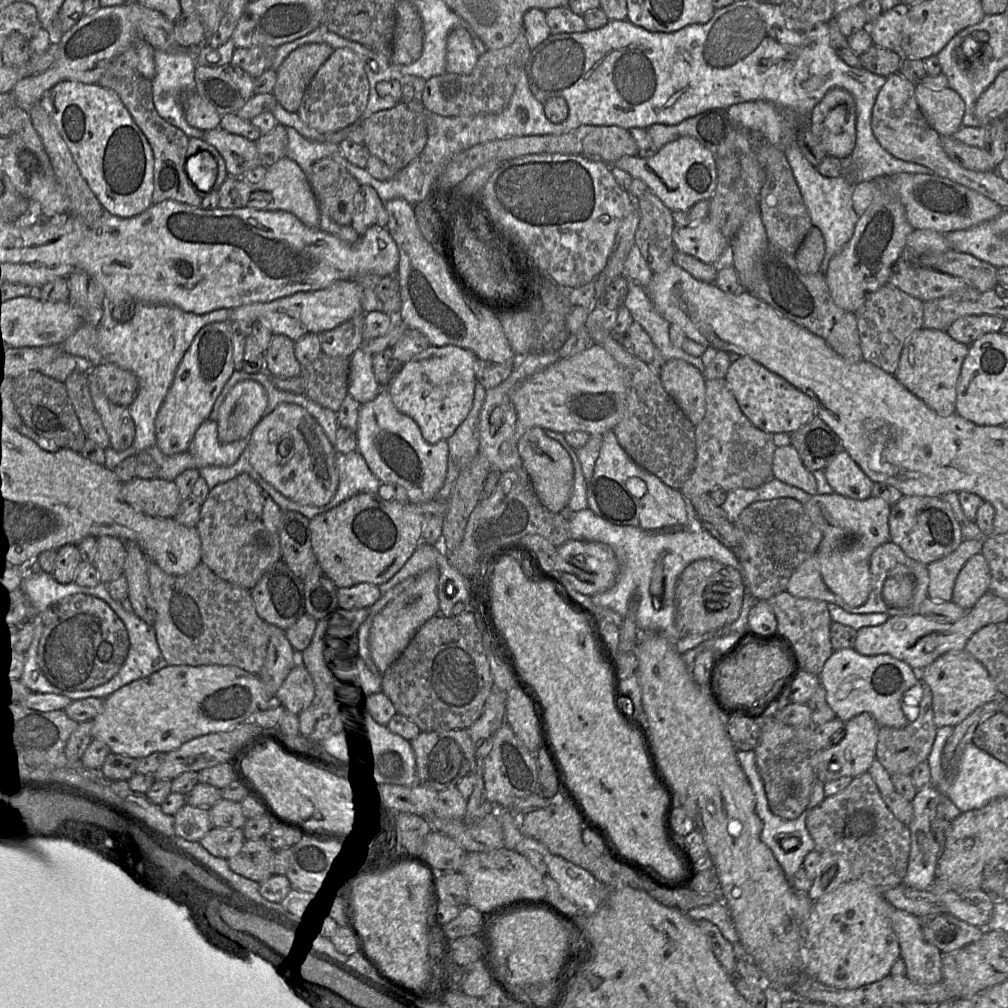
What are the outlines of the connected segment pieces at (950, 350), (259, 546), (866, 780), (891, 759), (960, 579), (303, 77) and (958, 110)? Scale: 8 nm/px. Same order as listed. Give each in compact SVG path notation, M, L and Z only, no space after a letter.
M921 328L906 340L893 375L938 415L950 416L955 413L956 387L968 348L951 338L946 331Z
M248 474L238 476L209 489L203 501L196 528L201 540L201 561L217 576L232 584L251 590L264 573L281 560L279 523L281 508Z
M866 772L852 779L841 792L826 797L808 815L806 827L815 843L815 851L840 853L851 865L851 879L886 889L903 883L908 868L911 836L909 826L899 821L885 804L873 778Z
M920 675L918 683L904 694L901 709L906 719L911 723L900 729L886 726L880 727L876 745L876 759L890 775L911 775L912 771L918 764L927 761L938 730L933 722L932 694L929 687L920 680Z
M981 553L974 554L955 579L951 601L968 611L989 591L989 586L990 570L987 562Z
M326 43L305 44L293 50L277 69L277 81L272 91L277 102L289 112L298 111L309 83L334 50Z
M918 83L915 96L926 121L940 137L952 136L963 126L965 103L956 91L935 90Z

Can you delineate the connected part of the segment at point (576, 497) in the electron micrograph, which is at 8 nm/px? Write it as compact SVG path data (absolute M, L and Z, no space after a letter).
M544 429L547 437L556 440L569 454L574 469L573 487L571 495L567 504L567 510L570 513L586 509L588 507L587 494L586 494L586 479L584 477L581 463L577 456L577 452L565 440L564 434Z

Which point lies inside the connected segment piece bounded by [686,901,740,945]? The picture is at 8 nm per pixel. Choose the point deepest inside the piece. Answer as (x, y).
(718, 913)

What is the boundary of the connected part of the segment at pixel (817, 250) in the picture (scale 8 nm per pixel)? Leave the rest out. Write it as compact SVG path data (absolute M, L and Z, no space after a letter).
M812 226L795 252L795 260L799 271L806 275L817 273L824 254L823 235L817 227Z

